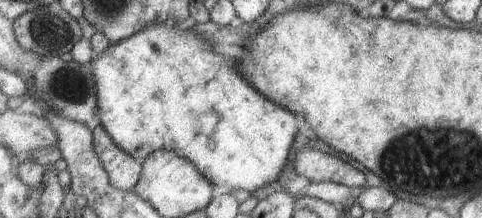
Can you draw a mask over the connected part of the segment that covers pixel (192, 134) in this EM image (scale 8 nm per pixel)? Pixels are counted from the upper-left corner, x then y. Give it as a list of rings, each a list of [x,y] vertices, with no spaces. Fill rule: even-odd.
[[[189,24],[183,27],[180,25],[152,25],[148,27],[146,31],[121,41],[120,43],[111,44],[106,48],[105,52],[100,56],[95,55],[92,62],[94,63],[94,77],[98,81],[98,91],[100,99],[100,114],[103,124],[110,132],[110,135],[121,145],[128,153],[131,153],[134,157],[138,158],[138,161],[146,161],[152,153],[158,150],[166,149],[168,151],[174,151],[174,153],[182,154],[182,157],[188,157],[190,161],[194,161],[198,165],[198,169],[202,170],[202,173],[206,174],[206,177],[210,178],[215,184],[220,186],[226,185],[231,188],[232,192],[239,191],[240,189],[248,190],[252,195],[260,194],[264,191],[265,187],[268,187],[273,182],[282,179],[282,172],[290,155],[292,155],[292,145],[296,145],[298,141],[298,133],[300,133],[301,122],[299,121],[299,115],[278,105],[276,101],[272,101],[269,97],[266,97],[264,93],[260,93],[256,87],[242,75],[240,67],[238,67],[238,61],[236,58],[223,55],[216,51],[213,43],[223,38],[223,34],[216,36],[204,36],[200,35],[196,29],[189,29]]]

